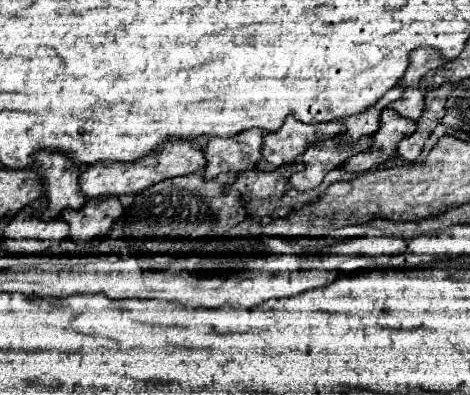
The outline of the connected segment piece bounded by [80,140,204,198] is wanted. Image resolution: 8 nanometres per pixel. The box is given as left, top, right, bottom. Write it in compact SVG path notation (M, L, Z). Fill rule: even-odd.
M172 140L160 148L160 152L152 156L144 156L144 160L128 162L128 164L94 164L92 168L84 168L80 174L80 190L86 198L102 198L102 196L120 196L120 194L136 194L156 182L162 182L166 178L174 176L186 176L192 172L198 172L204 168L204 154L200 148L192 146L190 142L178 142Z

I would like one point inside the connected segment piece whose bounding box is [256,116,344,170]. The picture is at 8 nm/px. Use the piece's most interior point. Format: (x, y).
(285, 145)

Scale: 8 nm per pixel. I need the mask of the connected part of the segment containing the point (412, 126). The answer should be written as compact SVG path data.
M386 108L380 116L380 127L372 136L372 146L358 154L352 156L344 162L344 170L350 174L358 174L358 172L366 172L376 168L378 164L390 160L396 152L396 144L404 138L410 136L416 130L416 122L414 120L400 120L400 114L394 112L392 108Z

